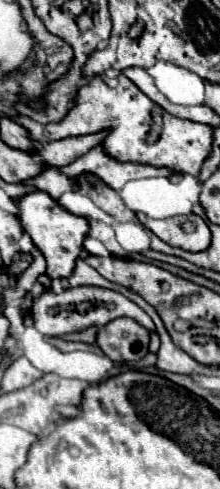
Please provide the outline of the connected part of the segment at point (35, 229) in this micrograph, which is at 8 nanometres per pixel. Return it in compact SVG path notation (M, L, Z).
M31 192L17 200L19 206L19 220L23 222L25 230L33 238L33 244L47 260L47 276L49 278L67 278L71 276L75 268L75 260L79 258L83 250L83 242L87 238L89 220L83 216L75 216L59 206L57 200L53 200L47 192Z

